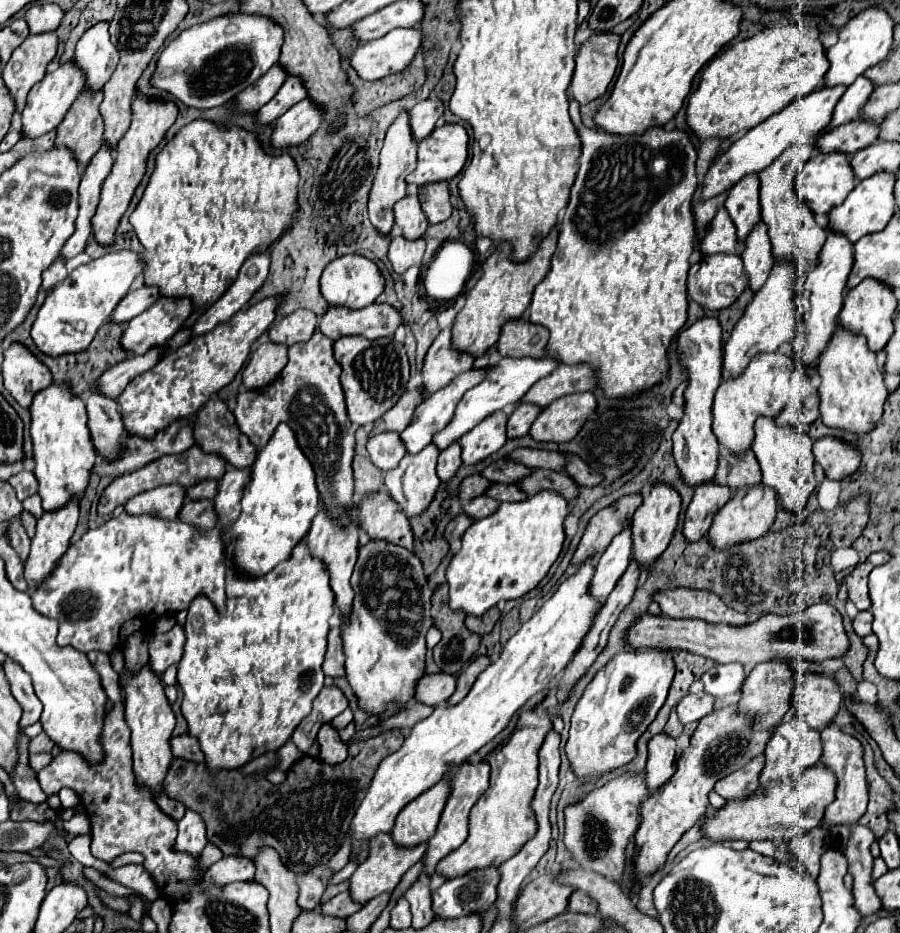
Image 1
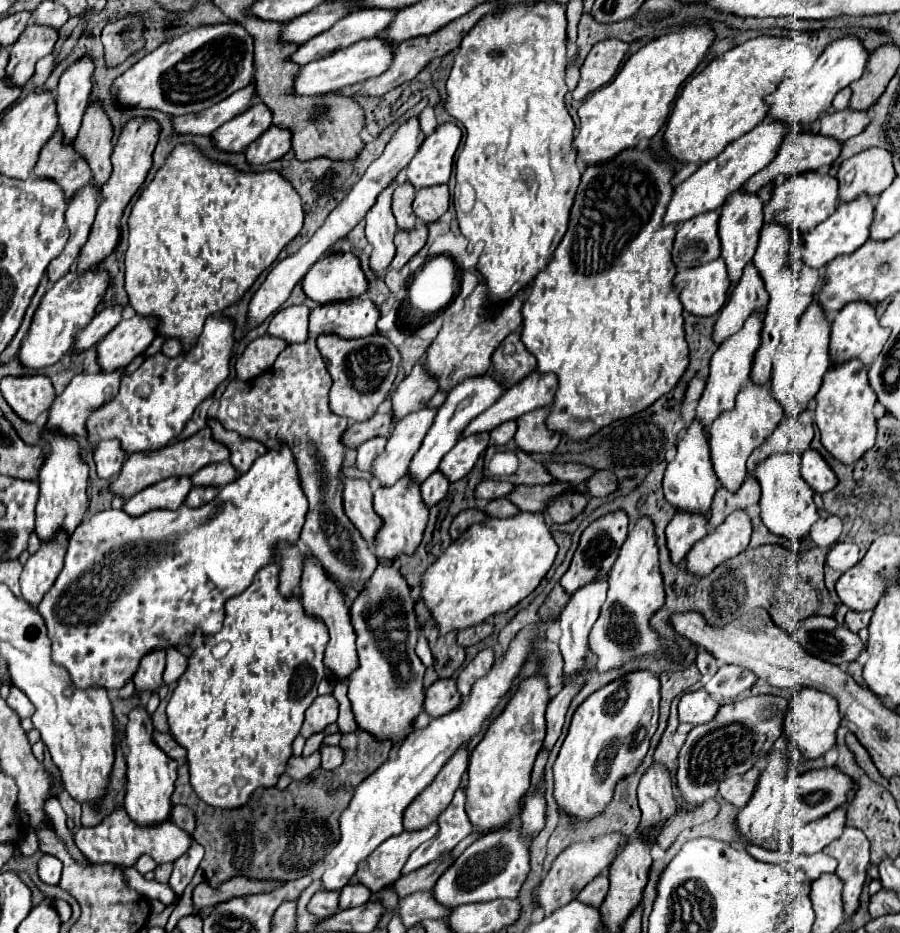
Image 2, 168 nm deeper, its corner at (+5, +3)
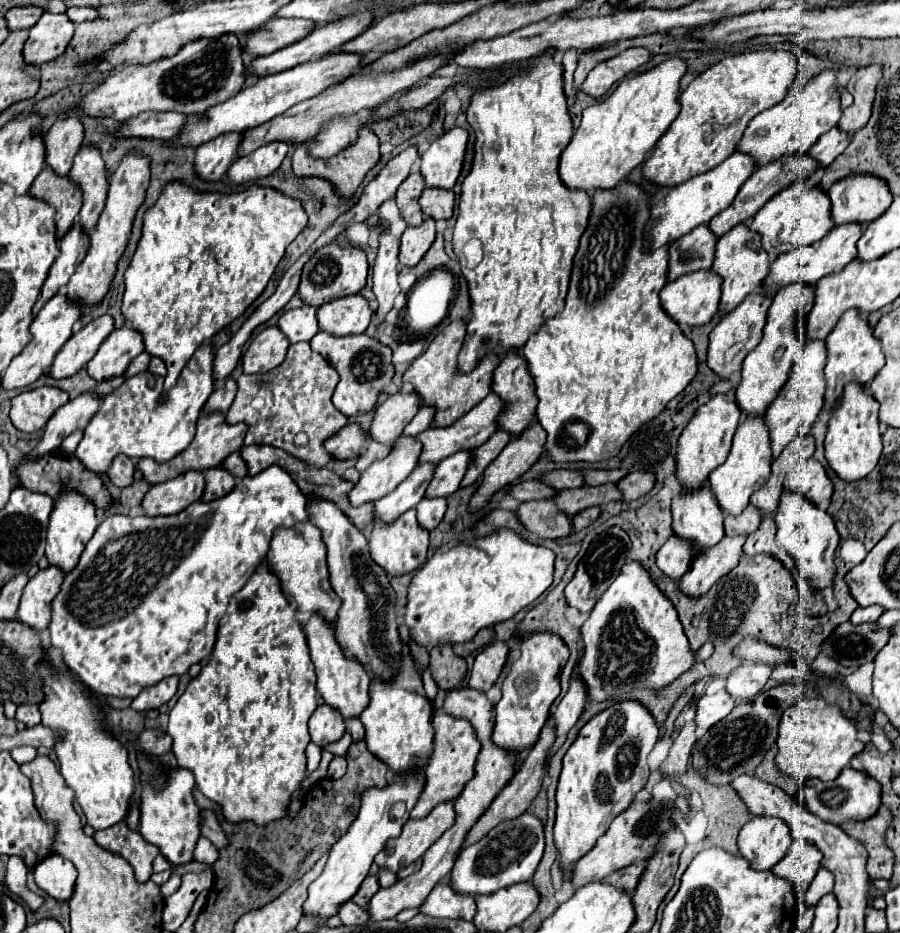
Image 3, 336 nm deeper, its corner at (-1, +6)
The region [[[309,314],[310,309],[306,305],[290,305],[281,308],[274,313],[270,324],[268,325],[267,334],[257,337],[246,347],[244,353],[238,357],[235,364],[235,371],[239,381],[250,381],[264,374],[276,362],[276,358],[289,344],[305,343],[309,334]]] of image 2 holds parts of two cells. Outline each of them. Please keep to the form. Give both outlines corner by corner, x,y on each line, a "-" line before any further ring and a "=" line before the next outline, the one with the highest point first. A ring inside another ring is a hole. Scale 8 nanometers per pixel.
290,305
274,313
267,334
284,339
288,344
305,343
309,334
310,309
306,305
=
270,334
257,337
246,347
244,353
238,357
235,371
239,381
250,381
264,374
276,362
276,358
284,349
287,341

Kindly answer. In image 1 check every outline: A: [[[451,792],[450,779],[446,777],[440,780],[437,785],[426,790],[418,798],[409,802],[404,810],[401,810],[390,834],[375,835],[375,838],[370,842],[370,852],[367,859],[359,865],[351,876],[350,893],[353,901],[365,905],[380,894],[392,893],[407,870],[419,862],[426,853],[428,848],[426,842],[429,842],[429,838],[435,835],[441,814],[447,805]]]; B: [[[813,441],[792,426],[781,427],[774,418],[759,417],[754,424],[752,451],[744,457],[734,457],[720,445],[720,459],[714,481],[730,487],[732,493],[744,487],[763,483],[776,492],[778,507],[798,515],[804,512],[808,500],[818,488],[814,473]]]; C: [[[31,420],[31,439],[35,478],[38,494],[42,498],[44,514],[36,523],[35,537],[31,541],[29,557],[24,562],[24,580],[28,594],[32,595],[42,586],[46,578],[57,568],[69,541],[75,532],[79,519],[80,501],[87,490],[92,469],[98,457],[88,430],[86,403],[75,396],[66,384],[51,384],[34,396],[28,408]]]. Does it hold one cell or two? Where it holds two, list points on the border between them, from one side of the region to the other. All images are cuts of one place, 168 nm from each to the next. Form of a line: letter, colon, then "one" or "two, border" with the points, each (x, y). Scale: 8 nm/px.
A: two, border (390, 834), (398, 845), (405, 847), (417, 843), (425, 843)
B: two, border (752, 450), (760, 469), (762, 482)
C: two, border (77, 501), (72, 499), (57, 509), (44, 512)

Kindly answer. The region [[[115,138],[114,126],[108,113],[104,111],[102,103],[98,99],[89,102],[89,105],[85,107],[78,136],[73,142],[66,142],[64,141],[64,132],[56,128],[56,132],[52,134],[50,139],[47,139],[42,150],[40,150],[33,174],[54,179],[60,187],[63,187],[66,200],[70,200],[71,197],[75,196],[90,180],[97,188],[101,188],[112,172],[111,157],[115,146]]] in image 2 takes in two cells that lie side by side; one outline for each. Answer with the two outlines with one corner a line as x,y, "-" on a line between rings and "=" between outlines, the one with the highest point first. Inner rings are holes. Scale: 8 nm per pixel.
98,99
89,102
73,143
74,148
84,155
93,174
93,184
97,188
101,188
111,175
115,138
114,126
102,103
=
59,128
40,150
33,174
54,179
63,187
66,200
81,191
93,175
84,155
74,148
73,142
64,141
64,132

